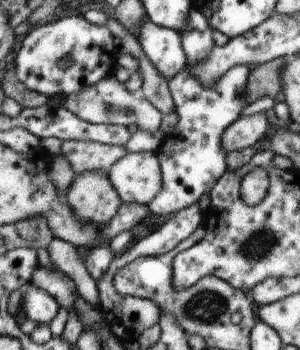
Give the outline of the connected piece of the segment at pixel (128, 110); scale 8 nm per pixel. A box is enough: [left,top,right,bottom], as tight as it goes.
[59,74,161,132]

